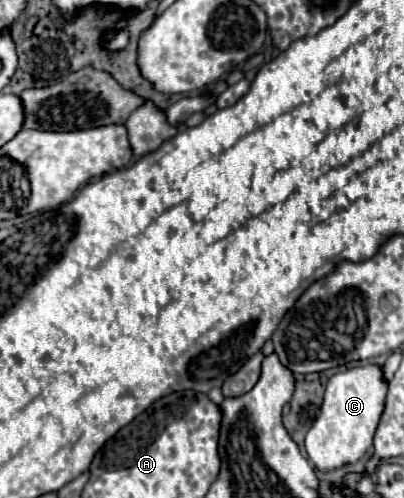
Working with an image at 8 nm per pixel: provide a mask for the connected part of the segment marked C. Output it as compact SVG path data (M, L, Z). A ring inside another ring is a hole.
M366 364L334 374L326 384L320 416L314 420L312 428L306 434L306 454L314 468L320 472L332 472L346 464L358 462L372 446L372 436L382 416L384 400L386 382L378 366Z

